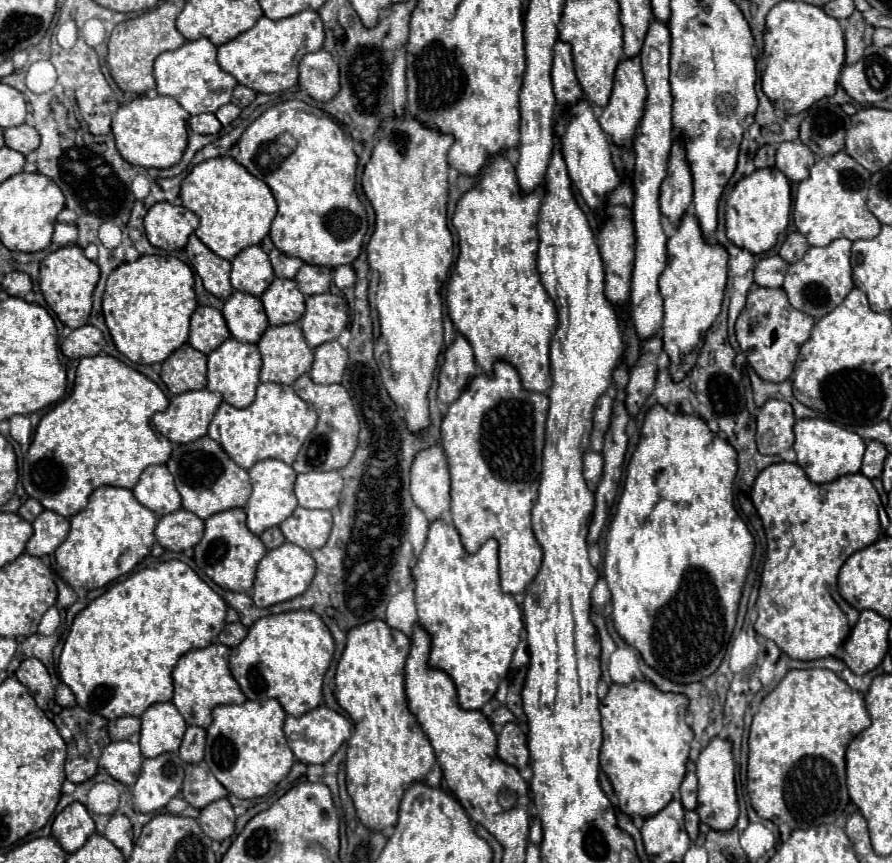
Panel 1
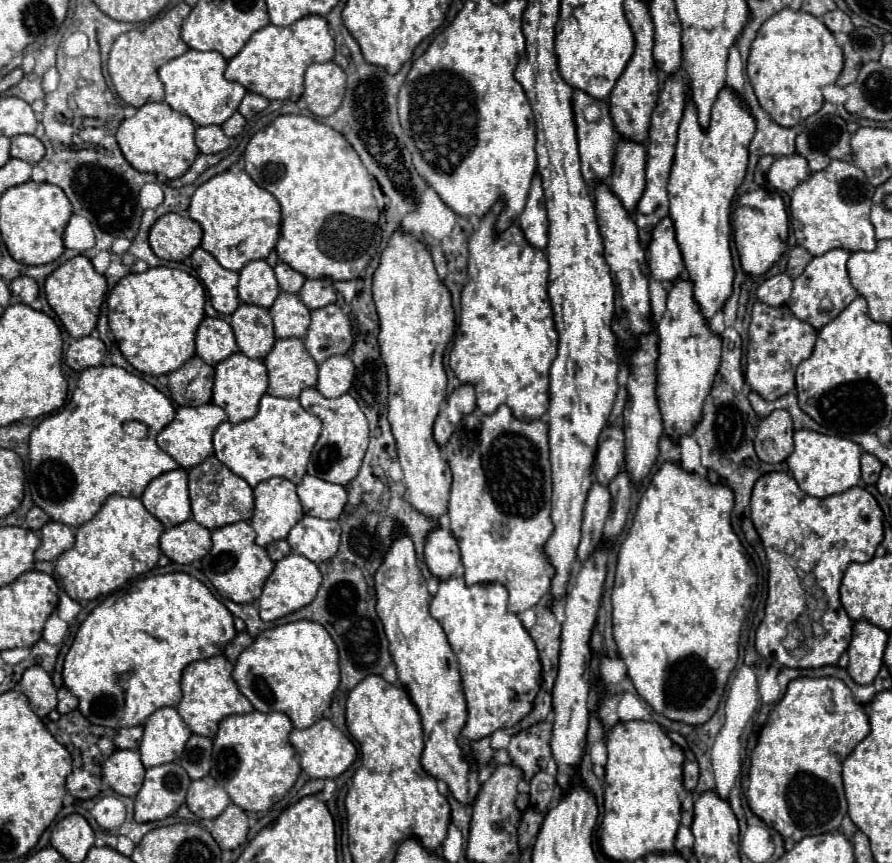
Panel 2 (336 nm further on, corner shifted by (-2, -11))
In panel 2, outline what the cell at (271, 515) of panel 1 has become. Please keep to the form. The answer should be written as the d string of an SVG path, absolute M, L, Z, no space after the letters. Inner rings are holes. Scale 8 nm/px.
M283 477L261 481L255 489L255 511L251 527L257 533L255 543L265 547L271 541L285 539L291 527L301 521L303 509L295 485Z

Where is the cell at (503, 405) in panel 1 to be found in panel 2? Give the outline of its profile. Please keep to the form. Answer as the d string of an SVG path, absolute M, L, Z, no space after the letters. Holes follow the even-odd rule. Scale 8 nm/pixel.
M507 405L495 413L483 415L473 411L461 419L449 443L445 445L447 461L453 473L449 517L451 531L459 541L461 561L465 565L465 583L499 581L509 591L509 611L523 613L539 603L549 593L553 569L543 557L543 543L553 531L551 523L551 465L547 445L547 423L541 419L523 421L513 417Z

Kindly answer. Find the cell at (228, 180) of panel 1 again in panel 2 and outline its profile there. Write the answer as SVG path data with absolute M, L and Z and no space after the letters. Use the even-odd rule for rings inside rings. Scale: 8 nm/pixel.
M225 171L205 181L193 193L187 213L203 227L201 247L231 271L241 271L249 261L267 259L279 239L281 207L277 199L269 191L255 185L245 171Z

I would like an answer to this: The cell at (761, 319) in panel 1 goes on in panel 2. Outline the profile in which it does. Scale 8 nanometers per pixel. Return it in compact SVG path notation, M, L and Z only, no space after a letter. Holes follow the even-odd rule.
M757 301L751 311L745 381L767 401L775 401L781 395L795 391L795 369L801 361L811 357L815 341L817 331L809 323L797 319L787 305L769 307Z

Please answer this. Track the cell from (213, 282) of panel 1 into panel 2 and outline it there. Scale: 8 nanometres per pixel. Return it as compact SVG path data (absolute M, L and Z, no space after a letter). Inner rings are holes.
M201 247L193 251L191 265L197 271L205 289L209 291L211 305L219 313L233 313L239 307L239 297L237 297L239 275L235 271L221 267L219 261Z

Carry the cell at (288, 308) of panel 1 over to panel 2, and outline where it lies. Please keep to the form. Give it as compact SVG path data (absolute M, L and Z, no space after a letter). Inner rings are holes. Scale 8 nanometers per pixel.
M281 291L269 309L277 337L305 337L309 327L309 309L299 301L299 295Z

